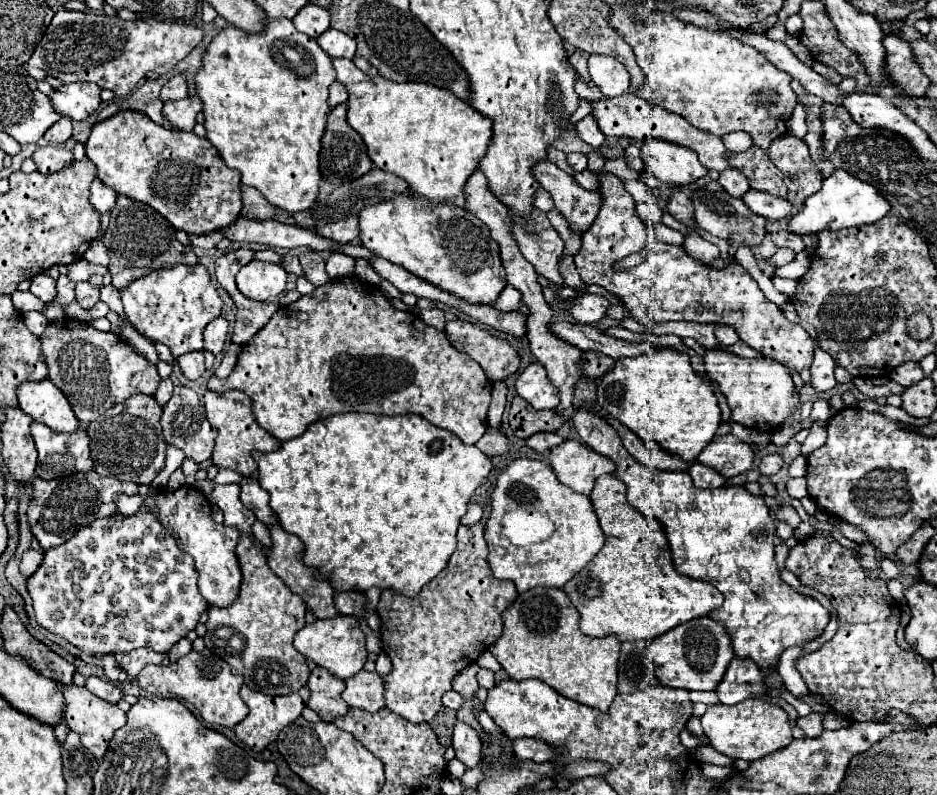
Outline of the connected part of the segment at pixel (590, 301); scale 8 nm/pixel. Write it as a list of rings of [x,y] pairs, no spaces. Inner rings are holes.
[[[580,294],[572,298],[572,306],[568,308],[570,316],[580,324],[594,324],[598,322],[608,308],[608,300],[596,294]]]

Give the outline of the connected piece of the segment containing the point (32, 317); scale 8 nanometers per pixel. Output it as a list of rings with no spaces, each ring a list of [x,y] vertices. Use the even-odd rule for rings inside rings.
[[[24,312],[22,316],[24,316],[22,320],[24,320],[26,328],[28,328],[30,332],[34,332],[36,336],[40,336],[40,334],[44,332],[44,328],[48,326],[46,316],[44,316],[44,314],[40,314],[40,312]]]

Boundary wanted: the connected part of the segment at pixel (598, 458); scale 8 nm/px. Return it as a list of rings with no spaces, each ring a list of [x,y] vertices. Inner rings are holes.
[[[566,440],[552,448],[550,464],[562,484],[586,496],[592,492],[594,480],[600,474],[612,474],[616,470],[614,462],[576,440]]]

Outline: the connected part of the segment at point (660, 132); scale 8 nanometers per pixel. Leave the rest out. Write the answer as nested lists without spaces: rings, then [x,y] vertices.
[[[626,92],[618,98],[602,98],[602,100],[594,100],[592,104],[592,116],[596,118],[596,124],[600,128],[602,134],[606,136],[626,136],[630,140],[640,140],[640,142],[648,142],[648,140],[664,140],[664,142],[672,142],[678,146],[686,146],[692,148],[702,166],[706,166],[708,170],[714,168],[718,172],[730,168],[724,152],[726,146],[722,142],[722,138],[714,136],[714,134],[706,134],[698,128],[694,128],[690,122],[686,122],[686,118],[672,114],[660,106],[652,106],[648,104],[644,98],[634,96],[634,92]]]

